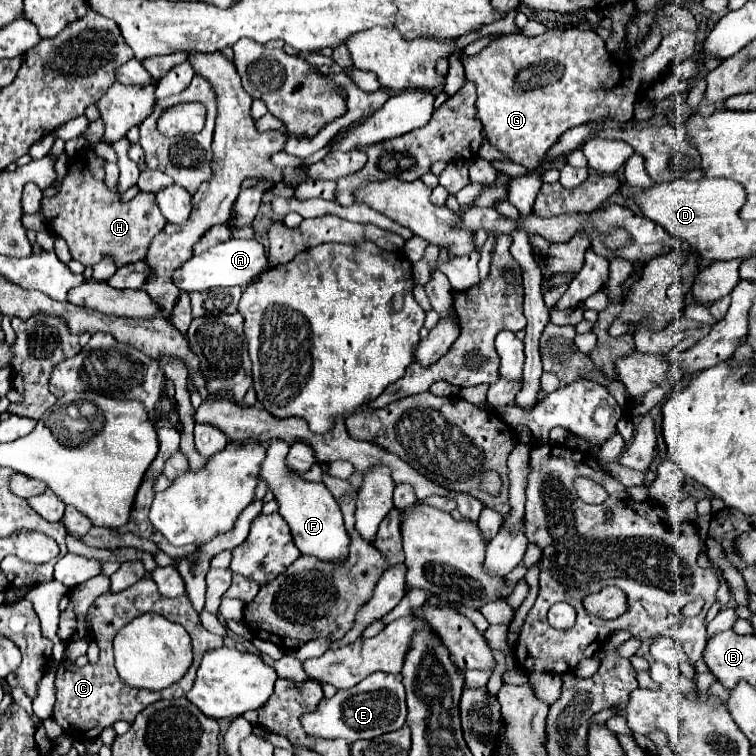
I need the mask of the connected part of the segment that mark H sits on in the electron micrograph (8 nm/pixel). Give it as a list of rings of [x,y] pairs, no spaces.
[[[86,149],[72,159],[61,192],[51,200],[43,198],[41,202],[49,228],[67,240],[73,260],[79,260],[83,266],[95,266],[95,262],[101,262],[103,258],[113,260],[117,268],[145,260],[151,240],[167,224],[155,202],[155,194],[139,191],[131,202],[123,202],[117,194],[109,192],[103,182],[103,158]]]

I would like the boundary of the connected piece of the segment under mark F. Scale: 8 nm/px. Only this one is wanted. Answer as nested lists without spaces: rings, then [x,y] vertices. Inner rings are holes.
[[[279,440],[267,444],[267,458],[261,466],[261,478],[267,482],[267,486],[273,490],[277,498],[279,514],[291,526],[295,546],[301,550],[301,554],[313,554],[325,562],[345,562],[349,554],[351,538],[343,524],[343,516],[337,500],[323,482],[305,482],[293,476],[291,470],[287,470],[285,466],[287,450],[289,446]]]

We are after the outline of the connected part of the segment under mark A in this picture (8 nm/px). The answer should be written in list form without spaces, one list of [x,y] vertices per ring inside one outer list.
[[[229,238],[227,242],[221,242],[219,246],[213,246],[211,250],[203,254],[195,254],[191,260],[187,260],[175,274],[173,282],[179,290],[195,292],[195,290],[207,290],[215,286],[247,286],[251,280],[259,278],[263,272],[273,270],[277,264],[271,262],[271,258],[265,252],[265,246],[259,240],[239,240]]]

